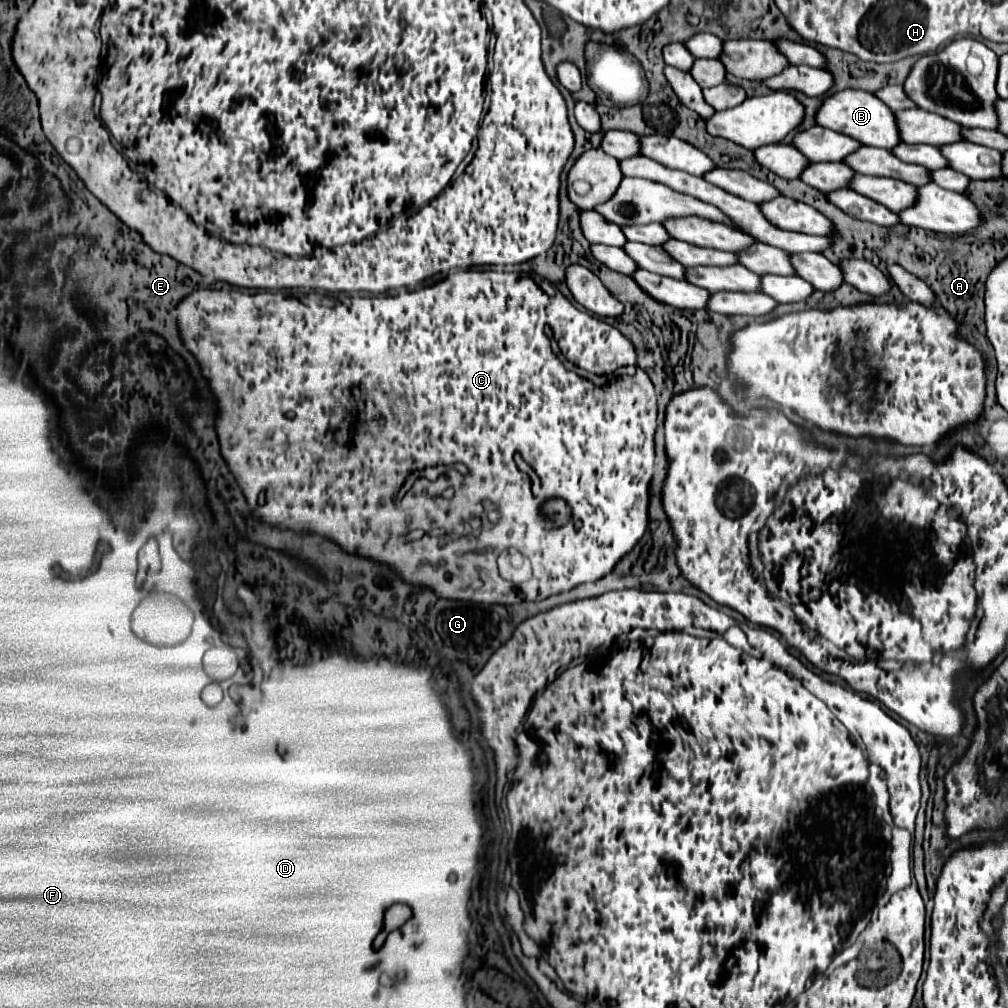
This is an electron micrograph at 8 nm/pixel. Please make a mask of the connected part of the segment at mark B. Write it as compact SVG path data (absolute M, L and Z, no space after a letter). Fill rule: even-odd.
M843 90L843 92L835 92L833 96L829 96L817 112L817 124L831 128L835 132L847 134L863 142L865 146L893 150L897 144L901 144L899 124L897 124L893 110L885 102L881 102L875 94L865 92L865 90Z

